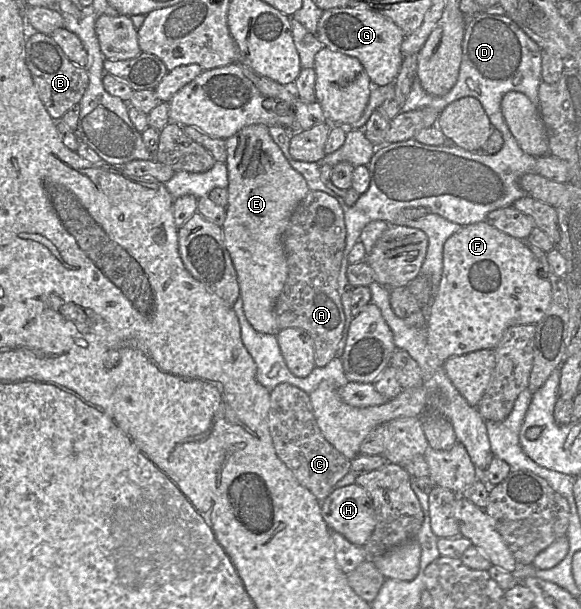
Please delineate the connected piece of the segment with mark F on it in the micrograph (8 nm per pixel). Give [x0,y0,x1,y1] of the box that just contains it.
[428,221,551,362]

